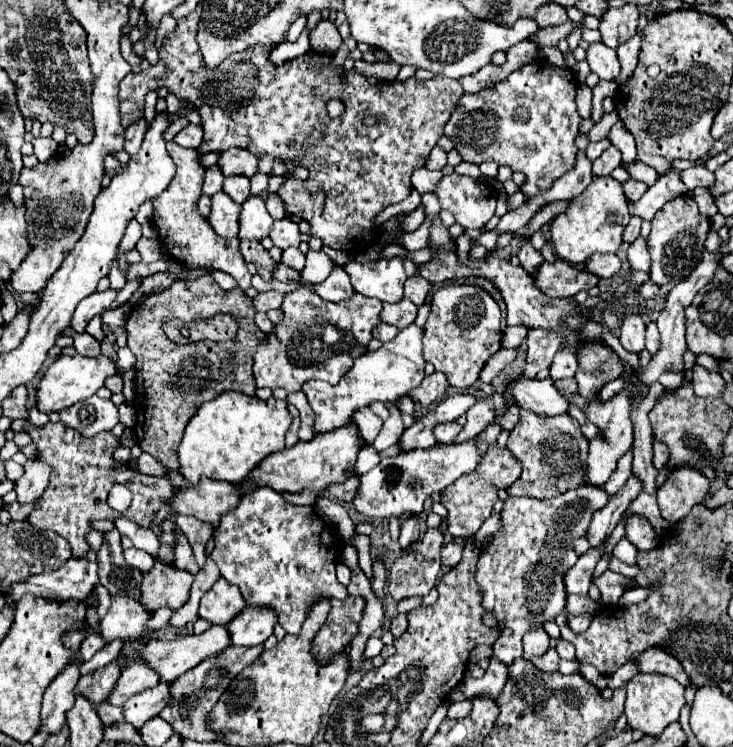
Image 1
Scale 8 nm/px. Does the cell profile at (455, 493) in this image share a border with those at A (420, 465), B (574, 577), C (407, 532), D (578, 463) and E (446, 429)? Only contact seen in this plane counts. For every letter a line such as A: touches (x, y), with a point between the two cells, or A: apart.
A: touches (471, 471)
B: apart
C: apart
D: touches (518, 463)
E: apart

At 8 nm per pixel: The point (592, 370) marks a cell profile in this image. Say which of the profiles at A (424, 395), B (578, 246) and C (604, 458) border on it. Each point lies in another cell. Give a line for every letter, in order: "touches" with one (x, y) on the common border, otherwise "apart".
A: apart
B: apart
C: touches (585, 399)

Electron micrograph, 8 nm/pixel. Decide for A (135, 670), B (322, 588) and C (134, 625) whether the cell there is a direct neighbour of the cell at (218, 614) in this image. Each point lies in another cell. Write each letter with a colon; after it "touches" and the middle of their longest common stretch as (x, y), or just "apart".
A: apart
B: touches (237, 586)
C: apart

